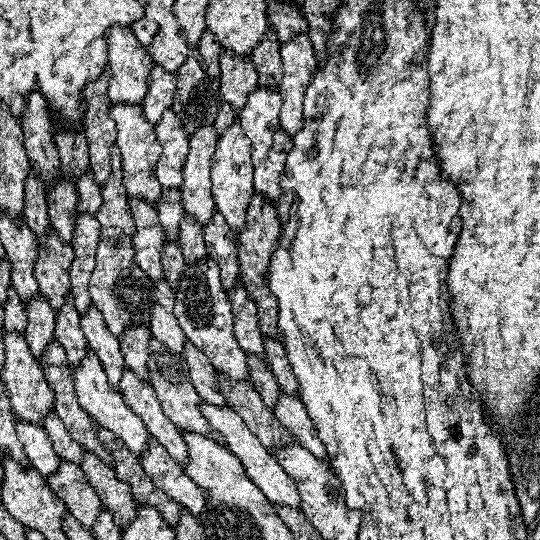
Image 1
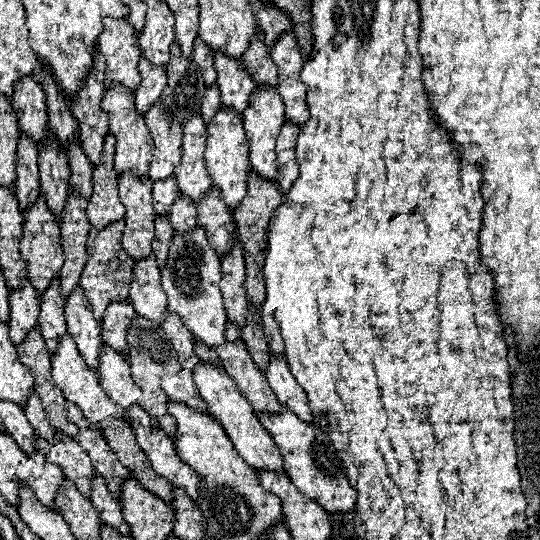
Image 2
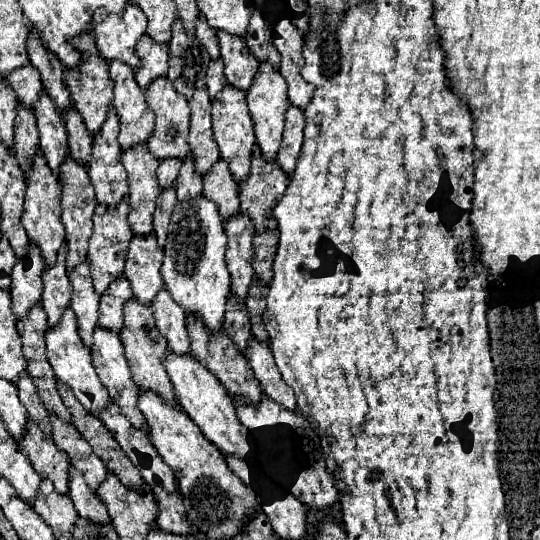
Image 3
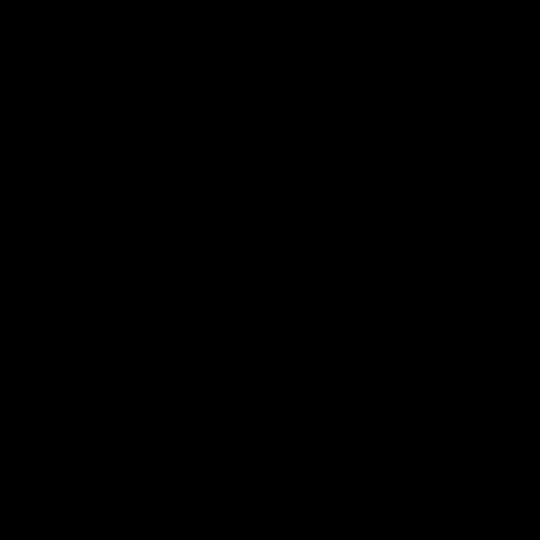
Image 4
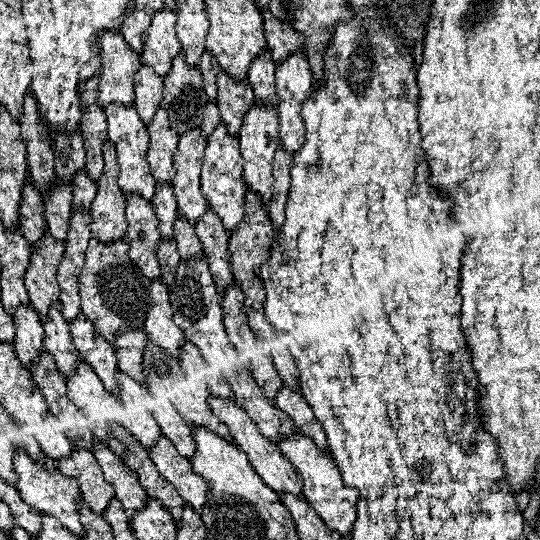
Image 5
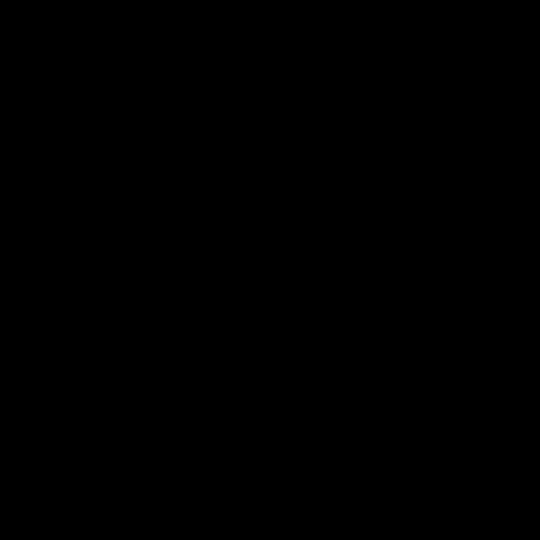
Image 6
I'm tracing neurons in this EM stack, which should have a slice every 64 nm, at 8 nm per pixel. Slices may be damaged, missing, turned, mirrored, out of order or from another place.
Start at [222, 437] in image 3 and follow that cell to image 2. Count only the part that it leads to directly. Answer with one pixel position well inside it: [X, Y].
[256, 447]

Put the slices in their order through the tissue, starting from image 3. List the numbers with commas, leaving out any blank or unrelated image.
3, 2, 1, 5

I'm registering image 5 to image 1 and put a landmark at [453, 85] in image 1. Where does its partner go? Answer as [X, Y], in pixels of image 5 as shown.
[444, 99]

